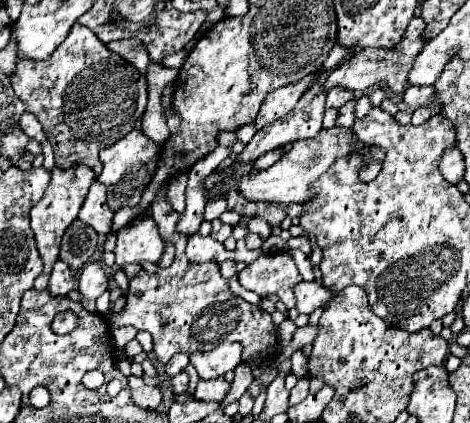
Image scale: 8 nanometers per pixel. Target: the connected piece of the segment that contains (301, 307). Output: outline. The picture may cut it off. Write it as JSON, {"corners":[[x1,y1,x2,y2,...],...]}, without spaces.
{"corners":[[302,280,296,284,294,296,296,296,296,310,300,314,310,314,316,308,324,306,328,302,328,298,332,296,332,292,328,288,324,288,322,284,318,284,316,280,312,280,312,282]]}

